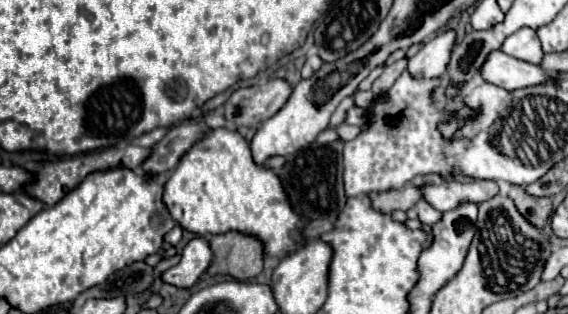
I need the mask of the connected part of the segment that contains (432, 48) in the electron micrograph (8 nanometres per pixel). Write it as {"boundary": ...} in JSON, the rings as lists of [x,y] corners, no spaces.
{"boundary":[[[454,31],[432,37],[412,59],[408,59],[408,71],[414,79],[434,79],[442,77],[450,59],[450,51],[454,47]]]}

